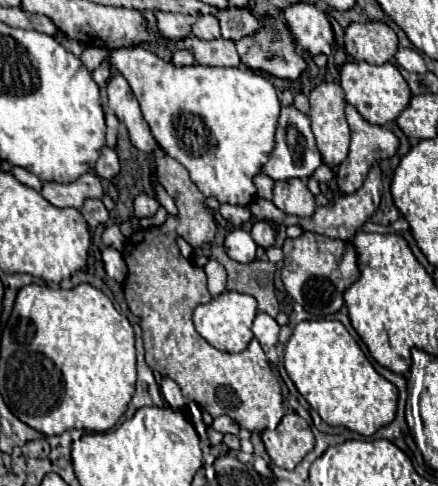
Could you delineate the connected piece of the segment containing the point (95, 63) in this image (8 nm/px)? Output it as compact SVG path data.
M86 46L84 52L80 56L86 68L93 72L98 68L104 60L109 58L110 51L106 48L96 48L96 46Z

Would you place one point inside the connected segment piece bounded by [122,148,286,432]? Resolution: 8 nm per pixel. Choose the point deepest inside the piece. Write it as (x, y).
(162, 288)

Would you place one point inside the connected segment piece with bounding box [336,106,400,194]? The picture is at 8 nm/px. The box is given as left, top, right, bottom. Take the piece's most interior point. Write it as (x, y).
(370, 143)

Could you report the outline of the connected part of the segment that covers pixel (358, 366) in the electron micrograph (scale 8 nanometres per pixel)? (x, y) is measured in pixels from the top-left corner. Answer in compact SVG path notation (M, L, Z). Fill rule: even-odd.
M338 320L300 322L286 344L284 368L298 392L330 426L346 426L362 436L372 436L380 426L394 420L396 386L374 370L358 342Z

